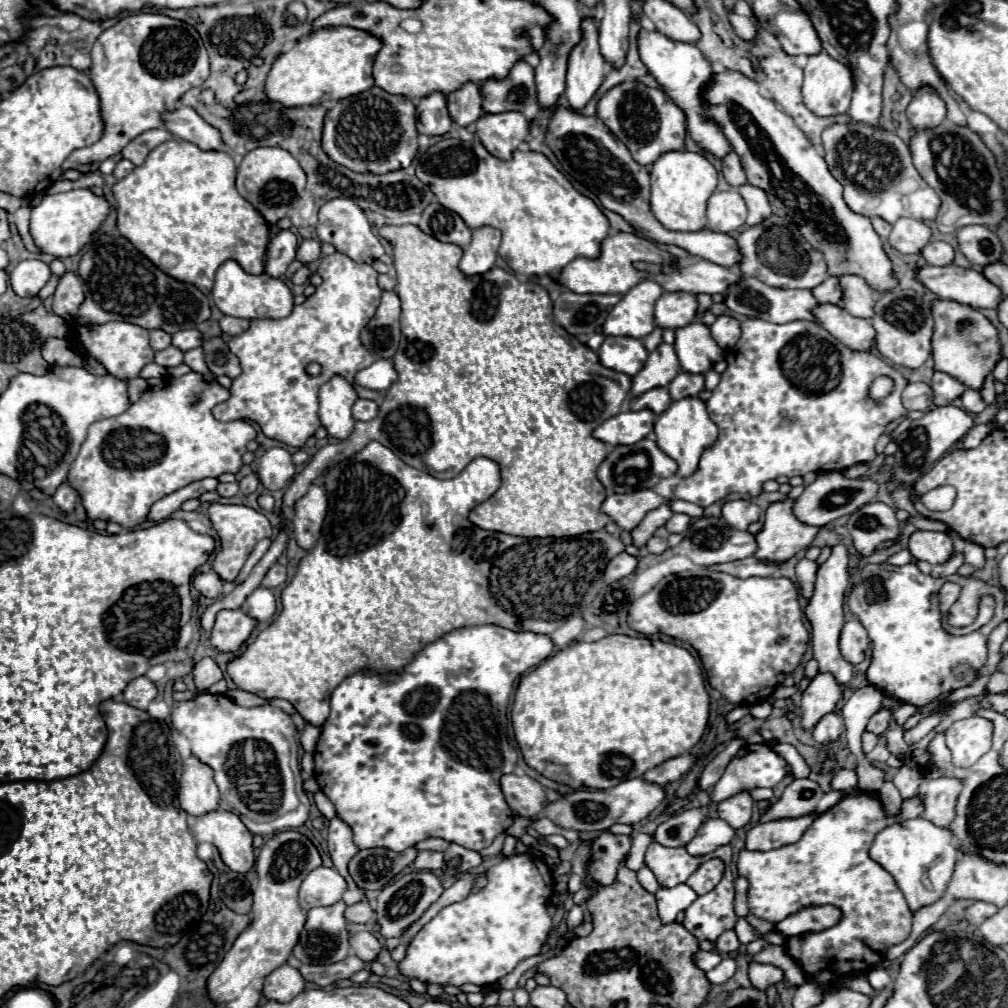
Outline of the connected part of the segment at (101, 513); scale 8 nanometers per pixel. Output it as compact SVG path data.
M187 373L187 375L183 375L183 377L165 377L159 385L155 385L155 387L149 387L143 395L141 395L141 399L137 401L137 403L133 403L125 413L121 413L121 415L117 415L117 417L109 417L109 419L103 419L103 421L97 421L97 423L93 423L91 427L89 427L89 433L87 433L87 441L81 445L81 451L79 451L79 455L77 455L77 459L73 461L73 465L71 465L71 469L69 469L69 483L71 483L71 487L81 495L81 501L83 501L83 507L85 507L85 511L87 511L87 515L91 517L91 519L105 519L105 521L113 521L113 523L119 523L123 529L127 529L127 531L131 531L131 529L135 529L135 527L139 527L139 525L143 525L145 521L147 521L147 511L151 509L151 505L155 503L155 501L159 501L161 497L165 497L165 495L169 495L169 493L173 493L173 491L177 491L177 489L181 489L181 487L185 487L185 485L189 485L189 483L195 483L195 481L201 481L201 479L207 479L207 477L219 477L219 475L223 475L223 473L239 473L239 469L243 467L243 453L247 451L247 443L249 441L253 441L255 439L255 429L247 423L247 421L229 421L229 423L221 423L221 421L217 421L213 415L211 415L211 409L219 403L219 401L225 401L225 399L229 399L229 391L227 389L223 389L217 381L213 381L211 385L207 385L203 379L201 379L201 375L197 375L197 373Z

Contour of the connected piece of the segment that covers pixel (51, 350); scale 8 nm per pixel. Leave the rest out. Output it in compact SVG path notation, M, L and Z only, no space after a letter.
M47 339L43 345L43 359L49 365L61 365L61 367L85 367L83 355L75 353L71 349L71 343L65 339Z

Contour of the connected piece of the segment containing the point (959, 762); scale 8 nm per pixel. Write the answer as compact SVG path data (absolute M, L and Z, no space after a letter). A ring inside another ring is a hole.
M961 719L947 731L947 747L953 753L957 767L973 765L983 753L991 749L993 723L989 719Z

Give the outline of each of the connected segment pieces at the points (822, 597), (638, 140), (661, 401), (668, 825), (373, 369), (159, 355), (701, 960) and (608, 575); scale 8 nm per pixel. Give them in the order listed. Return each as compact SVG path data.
M837 543L831 547L831 555L825 563L819 565L817 577L815 577L815 589L813 595L805 607L805 615L811 623L811 645L813 645L813 657L819 661L819 671L829 671L835 675L835 679L845 685L853 675L853 665L847 663L839 651L839 635L841 627L845 623L843 603L845 603L845 591L849 587L849 551L843 543Z
M623 81L609 89L597 101L597 117L611 129L611 133L625 143L633 159L641 165L651 165L659 155L683 149L685 143L685 115L665 91L647 87L641 81Z
M655 387L655 389L639 395L639 397L631 397L629 399L629 409L631 411L641 411L643 407L647 407L653 413L659 415L659 413L663 413L669 407L669 403L671 403L669 391L665 387Z
M707 805L675 813L655 829L653 839L663 847L685 847L697 835L699 827L707 819L709 819Z
M377 359L371 367L361 369L355 375L355 383L359 383L361 387L373 389L373 391L389 389L391 383L395 383L395 379L397 379L397 371L391 359Z
M167 347L163 351L155 353L155 363L159 363L161 367L177 367L183 363L183 351L179 351L177 347Z
M703 951L703 953L695 953L693 955L693 963L699 967L699 969L703 969L703 971L709 971L709 969L713 969L715 965L719 965L721 963L721 955L715 955L715 953L711 953L711 951Z
M619 553L617 557L613 557L609 561L605 575L603 575L603 581L605 581L605 585L609 585L613 581L619 581L619 579L631 575L635 569L637 569L637 559L629 553Z

